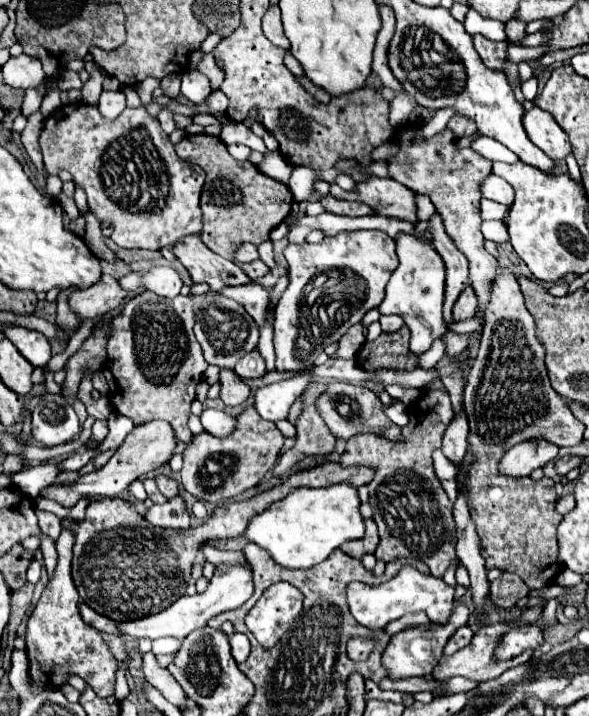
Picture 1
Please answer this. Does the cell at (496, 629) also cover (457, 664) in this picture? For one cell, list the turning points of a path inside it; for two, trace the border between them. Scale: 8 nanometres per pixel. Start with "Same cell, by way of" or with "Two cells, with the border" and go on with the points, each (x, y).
Same cell, by way of (489, 639), (462, 661)

